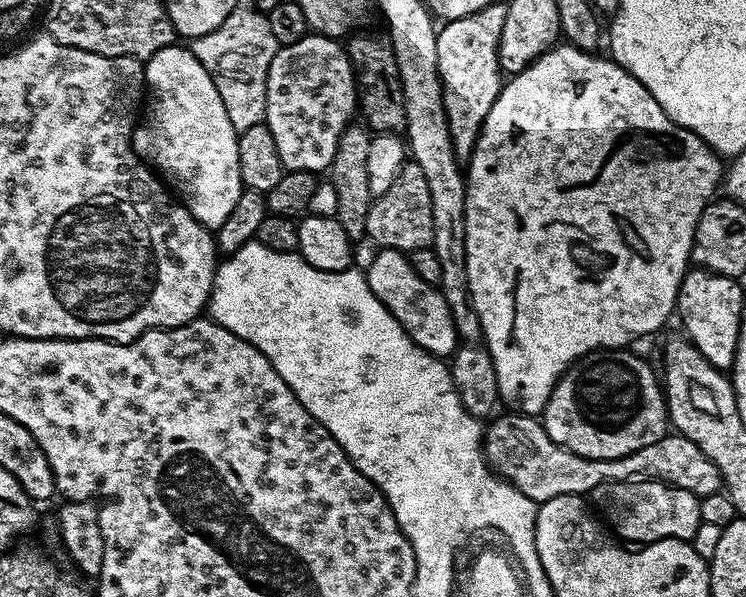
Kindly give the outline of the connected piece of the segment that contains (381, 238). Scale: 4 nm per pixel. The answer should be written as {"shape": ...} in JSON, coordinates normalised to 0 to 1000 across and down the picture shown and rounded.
{"shape":[[[551,271],[543,273],[542,281],[534,291],[534,298],[528,298],[523,318],[517,318],[517,325],[500,333],[496,345],[496,358],[491,365],[491,395],[495,404],[499,400],[504,407],[503,414],[505,417],[527,415],[543,425],[555,419],[579,414],[582,352],[576,345],[576,312],[571,312],[571,298],[566,291],[566,285],[560,285],[558,275]]]}

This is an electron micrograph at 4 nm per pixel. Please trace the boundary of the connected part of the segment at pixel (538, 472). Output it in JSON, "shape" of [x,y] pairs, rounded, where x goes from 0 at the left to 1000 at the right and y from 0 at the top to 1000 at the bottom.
{"shape":[[[666,695],[658,705],[661,710],[649,717],[649,769],[670,802],[688,811],[694,822],[705,827],[705,834],[717,838],[720,846],[731,844],[744,831],[792,827],[803,811],[854,801],[886,804],[899,817],[929,824],[934,834],[954,831],[960,822],[966,822],[965,789],[918,730],[893,727],[882,740],[877,740],[877,747],[861,747],[861,754],[850,754],[850,760],[843,764],[827,771],[792,771],[748,747],[748,740],[743,740],[737,727],[732,727],[728,709],[720,698],[681,695],[686,697]]]}

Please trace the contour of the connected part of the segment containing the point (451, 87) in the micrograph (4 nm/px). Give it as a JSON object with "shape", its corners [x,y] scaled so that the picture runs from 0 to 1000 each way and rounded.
{"shape":[[[661,3],[625,30],[591,39],[584,55],[587,124],[590,146],[595,151],[595,188],[601,194],[606,250],[617,265],[631,261],[646,204],[651,191],[657,191],[657,178],[662,178],[673,146],[668,70],[673,37],[678,37],[680,15],[680,5]]]}

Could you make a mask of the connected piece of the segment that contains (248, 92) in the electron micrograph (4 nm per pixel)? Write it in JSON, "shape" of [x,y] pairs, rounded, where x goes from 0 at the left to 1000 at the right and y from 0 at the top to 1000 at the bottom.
{"shape":[[[327,3],[318,5],[316,15],[306,25],[303,37],[298,37],[298,44],[292,44],[292,50],[282,50],[282,57],[264,60],[256,69],[259,92],[286,132],[296,159],[298,178],[303,178],[303,191],[308,196],[308,211],[314,211],[319,224],[353,203],[359,112],[371,79],[355,22]]]}

